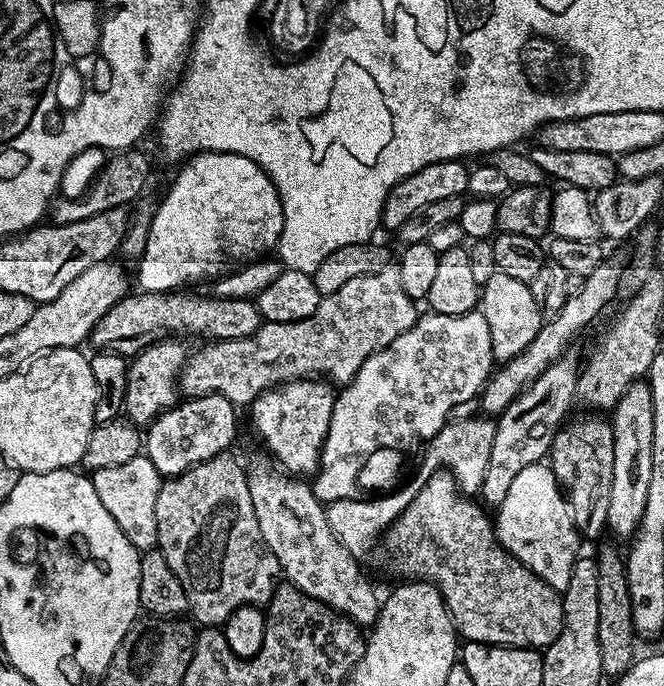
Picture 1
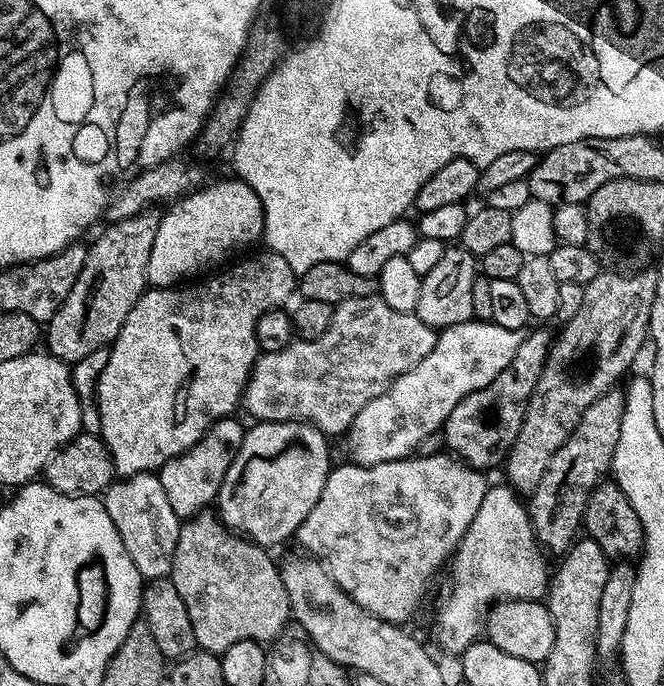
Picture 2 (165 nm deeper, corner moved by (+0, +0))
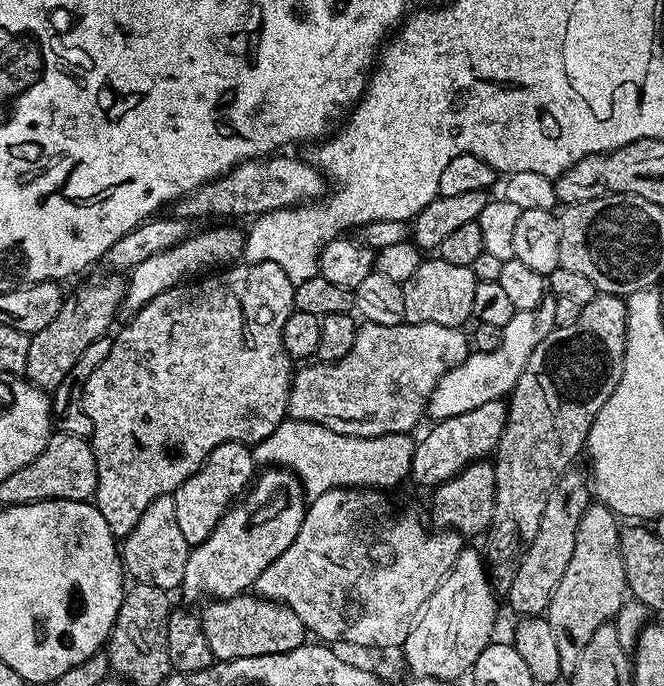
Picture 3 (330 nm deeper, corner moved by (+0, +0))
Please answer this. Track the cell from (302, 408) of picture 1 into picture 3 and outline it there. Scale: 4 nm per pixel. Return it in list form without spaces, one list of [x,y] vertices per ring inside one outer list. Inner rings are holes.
[[[275,466],[261,471],[209,536],[200,544],[189,547],[182,585],[185,598],[196,600],[199,596],[208,596],[212,600],[228,600],[231,596],[247,593],[262,570],[298,538],[305,507],[304,487],[295,473]]]

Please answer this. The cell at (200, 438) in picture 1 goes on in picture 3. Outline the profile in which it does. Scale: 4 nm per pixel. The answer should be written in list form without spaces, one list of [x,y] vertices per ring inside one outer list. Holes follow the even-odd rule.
[[[222,442],[222,446],[214,446],[214,450],[210,450],[204,465],[190,474],[186,482],[182,482],[182,486],[174,493],[174,510],[178,513],[178,527],[182,529],[182,538],[186,538],[190,546],[203,542],[214,530],[214,526],[218,526],[228,509],[248,491],[257,468],[249,445],[242,442]]]

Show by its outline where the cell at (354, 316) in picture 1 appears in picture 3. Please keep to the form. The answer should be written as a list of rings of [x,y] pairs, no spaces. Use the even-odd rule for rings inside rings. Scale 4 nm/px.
[[[367,322],[356,329],[350,354],[333,364],[308,362],[295,369],[292,389],[288,391],[288,416],[293,420],[317,423],[342,435],[370,439],[372,436],[411,433],[412,427],[425,415],[428,395],[438,384],[438,378],[470,355],[470,340],[460,328],[437,324],[378,326]]]

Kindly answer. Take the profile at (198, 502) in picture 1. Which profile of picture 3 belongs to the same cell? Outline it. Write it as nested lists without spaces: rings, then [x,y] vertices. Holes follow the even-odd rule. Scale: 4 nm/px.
[[[256,594],[231,596],[228,600],[212,600],[205,612],[199,613],[206,642],[217,660],[254,658],[254,654],[282,654],[305,643],[304,623],[284,604],[265,600]]]

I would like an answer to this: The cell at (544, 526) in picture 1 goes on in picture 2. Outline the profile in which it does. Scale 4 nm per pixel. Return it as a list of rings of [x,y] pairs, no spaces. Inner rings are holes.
[[[501,482],[497,488],[496,485],[489,487],[486,498],[482,498],[482,506],[478,506],[478,514],[474,514],[474,522],[470,522],[462,542],[450,560],[452,589],[449,590],[444,605],[436,612],[437,642],[448,652],[462,654],[475,640],[481,639],[486,628],[488,610],[493,604],[502,600],[543,601],[548,595],[550,583],[550,564],[548,568],[543,555],[545,553],[536,540],[525,501],[507,483]]]

